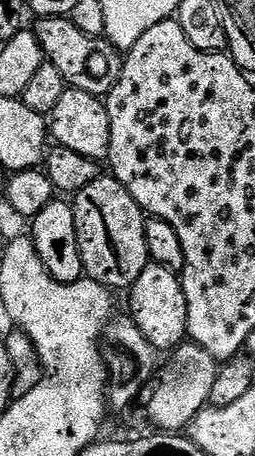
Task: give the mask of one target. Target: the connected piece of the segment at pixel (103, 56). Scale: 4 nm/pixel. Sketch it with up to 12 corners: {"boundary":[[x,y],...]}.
{"boundary":[[67,16],[33,29],[70,89],[105,96],[124,55]]}

